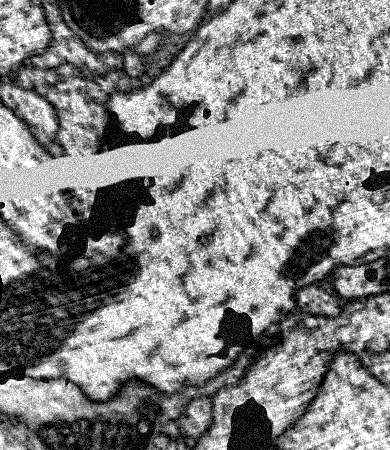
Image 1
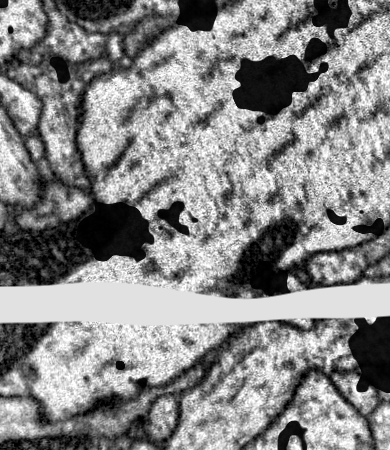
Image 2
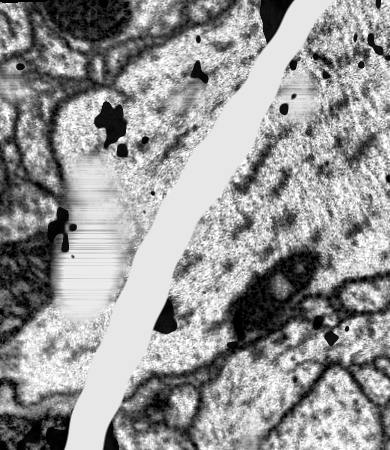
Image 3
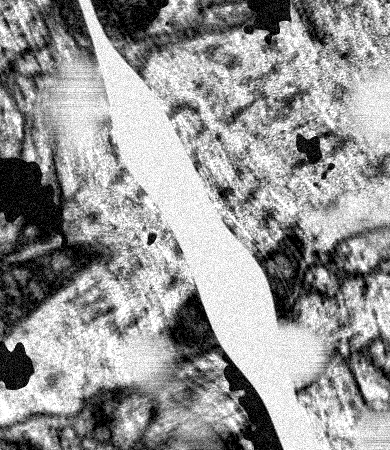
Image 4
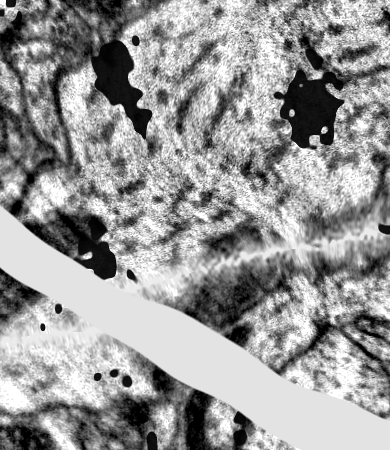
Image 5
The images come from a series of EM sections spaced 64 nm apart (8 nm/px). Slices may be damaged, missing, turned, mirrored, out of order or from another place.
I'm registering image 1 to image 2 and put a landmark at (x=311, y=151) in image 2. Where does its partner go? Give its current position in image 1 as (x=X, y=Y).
(x=333, y=173)

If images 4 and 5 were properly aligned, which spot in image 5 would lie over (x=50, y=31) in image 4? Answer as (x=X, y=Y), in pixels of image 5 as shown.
(x=46, y=0)

